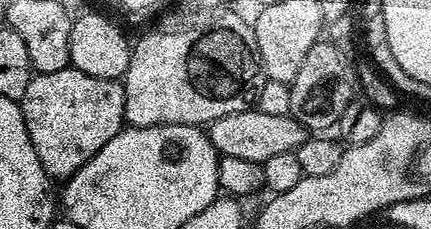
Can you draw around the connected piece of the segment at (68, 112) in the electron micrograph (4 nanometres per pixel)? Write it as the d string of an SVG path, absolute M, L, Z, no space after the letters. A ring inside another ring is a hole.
M75 67L57 69L57 73L32 74L23 98L18 100L19 108L25 117L25 129L29 129L29 137L33 141L33 149L37 149L37 157L41 157L41 165L52 180L65 181L85 161L92 159L108 141L113 141L117 133L125 126L125 93L123 84L117 79L89 77L89 73L81 73Z

